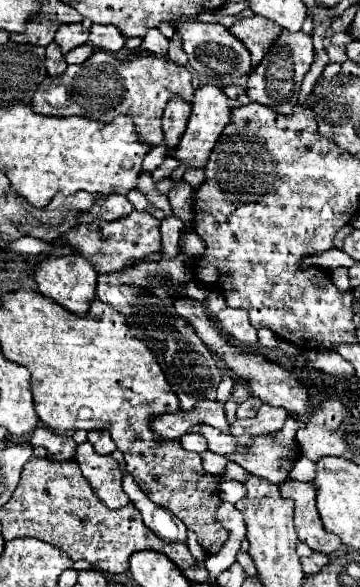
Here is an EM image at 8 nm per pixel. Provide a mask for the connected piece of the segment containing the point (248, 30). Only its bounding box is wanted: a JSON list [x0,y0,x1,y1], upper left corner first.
[230,16,282,68]

